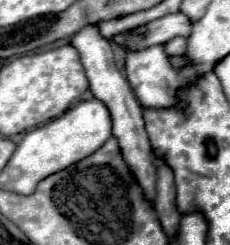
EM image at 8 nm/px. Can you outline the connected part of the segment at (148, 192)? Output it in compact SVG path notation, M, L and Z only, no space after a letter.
M94 24L82 28L78 34L72 38L72 46L80 52L86 78L90 82L90 92L96 100L100 100L110 116L112 116L112 136L118 140L118 146L122 150L122 158L130 170L130 174L136 178L140 188L144 190L144 198L148 202L154 202L156 198L156 166L152 158L152 146L148 140L148 134L144 130L144 118L142 118L142 104L134 96L128 80L118 72L114 66L114 54L112 54L112 42L102 38L98 34L98 28Z

